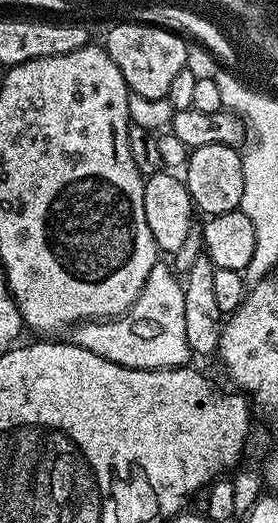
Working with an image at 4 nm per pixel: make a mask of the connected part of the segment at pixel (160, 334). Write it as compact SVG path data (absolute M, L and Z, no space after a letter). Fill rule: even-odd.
M159 261L151 269L139 297L125 314L108 321L82 321L72 328L71 339L115 365L158 371L160 367L184 367L190 362L187 328L183 322L185 289L168 262Z

